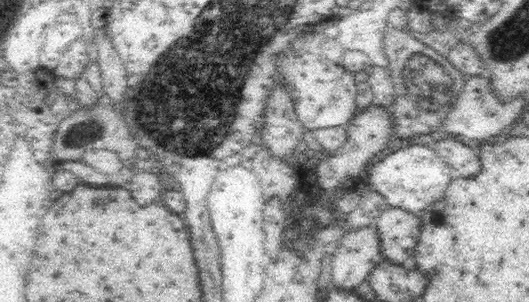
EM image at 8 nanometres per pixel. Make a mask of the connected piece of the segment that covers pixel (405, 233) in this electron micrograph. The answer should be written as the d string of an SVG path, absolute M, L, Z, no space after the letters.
M389 207L380 213L373 224L380 234L384 249L382 255L386 255L388 261L404 265L408 259L412 259L414 247L418 243L416 237L420 237L422 227L420 214L412 215L404 209Z

